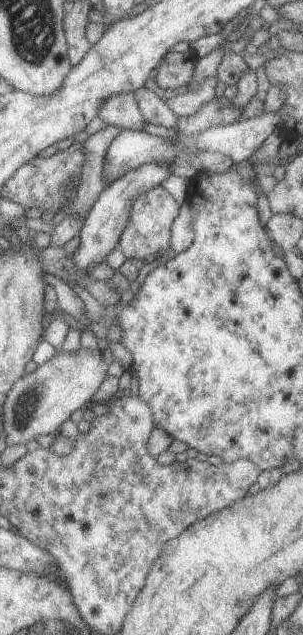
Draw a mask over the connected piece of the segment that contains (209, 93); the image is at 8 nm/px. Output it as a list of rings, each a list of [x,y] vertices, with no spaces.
[[[209,76],[204,78],[192,90],[184,92],[182,96],[164,98],[167,107],[178,117],[193,115],[202,105],[215,99],[216,77]]]

